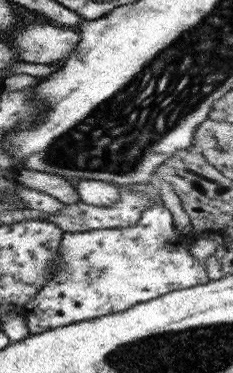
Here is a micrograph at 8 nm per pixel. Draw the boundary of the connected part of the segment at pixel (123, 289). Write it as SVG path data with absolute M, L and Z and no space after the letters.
M148 181L148 183L131 183L126 186L128 190L132 190L132 192L138 192L141 193L142 196L152 198L152 205L149 205L142 210L138 222L134 224L133 227L119 229L96 229L76 233L64 232L61 235L61 239L59 241L59 248L57 249L57 254L59 255L59 261L57 261L57 264L59 265L59 270L54 273L52 279L49 279L30 301L22 305L22 308L20 310L21 314L25 317L25 320L27 321L27 328L30 334L42 333L43 331L46 331L48 329L54 329L56 327L70 325L71 323L78 323L79 321L88 321L94 319L95 317L102 317L111 313L118 313L138 303L150 301L151 299L156 299L156 297L160 297L161 295L164 295L166 293L177 291L180 289L192 288L196 285L203 285L209 281L207 273L205 272L205 265L198 264L198 262L196 262L196 260L189 254L188 249L192 244L193 240L191 235L183 236L176 233L171 214L164 207L155 182Z

